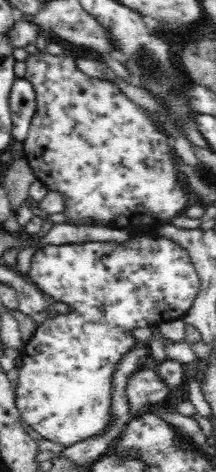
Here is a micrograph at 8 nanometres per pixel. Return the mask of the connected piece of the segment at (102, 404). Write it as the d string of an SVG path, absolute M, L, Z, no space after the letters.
M140 232L138 236L133 236L130 241L124 243L114 243L113 241L94 241L86 243L65 243L64 245L48 244L38 248L31 259L29 278L34 282L44 296L51 299L52 302L66 303L72 311L66 314L57 314L44 320L34 332L33 336L25 344L20 355L22 366L19 369L19 378L16 390L16 406L20 410L20 415L24 418L27 425L36 430L43 438L47 438L54 443L60 443L64 447L70 444L82 441L86 438L92 438L96 435L102 435L111 422L112 400L112 379L116 365L120 363L122 357L134 349L137 344L132 331L138 328L145 328L153 324L166 323L181 319L183 315L192 307L193 301L200 291L200 278L193 266L191 257L187 251L174 243L171 239L166 239L157 233Z

